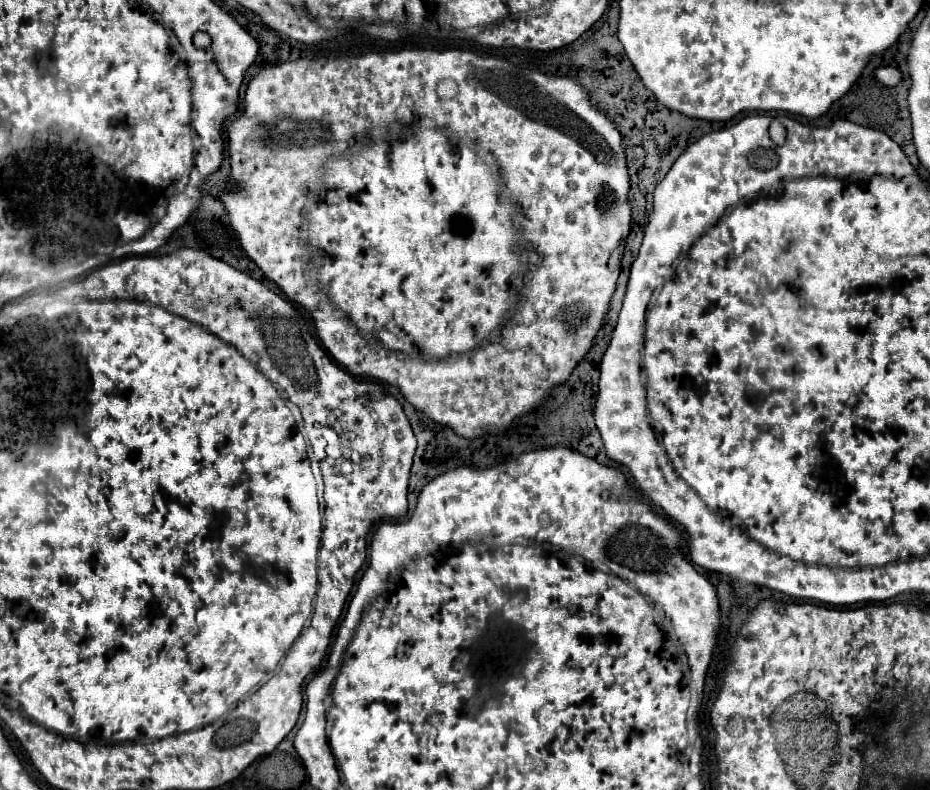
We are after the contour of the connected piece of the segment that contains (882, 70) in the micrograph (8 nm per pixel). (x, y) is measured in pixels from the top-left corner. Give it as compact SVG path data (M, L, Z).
M879 67L875 69L875 79L885 87L895 87L901 81L901 71L895 67Z

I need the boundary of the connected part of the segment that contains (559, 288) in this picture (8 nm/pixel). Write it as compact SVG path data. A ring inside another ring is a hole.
M401 49L393 53L367 51L357 57L297 59L277 67L265 67L249 81L243 111L245 113L233 117L227 127L231 177L239 183L237 193L225 193L221 197L229 223L237 231L243 249L261 271L315 321L321 343L337 363L345 365L353 375L375 377L399 387L399 391L419 411L427 413L437 423L453 427L463 437L479 437L483 433L505 429L513 417L537 407L551 387L569 379L571 371L591 349L609 309L631 223L631 207L627 203L629 173L621 135L617 127L589 103L587 93L579 83L569 77L549 77L539 71L519 69L497 57L483 57L459 49ZM339 309L347 313L359 329L355 329Z

